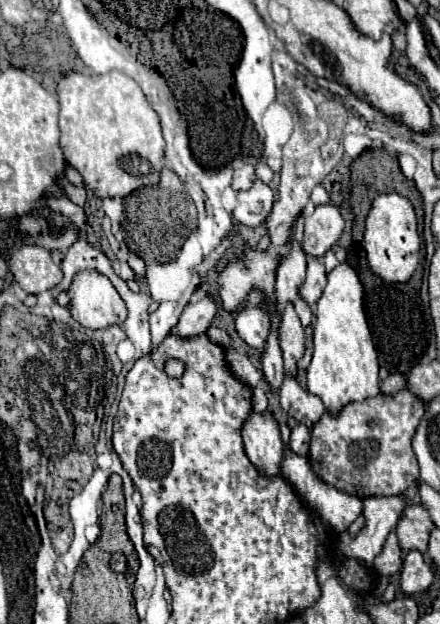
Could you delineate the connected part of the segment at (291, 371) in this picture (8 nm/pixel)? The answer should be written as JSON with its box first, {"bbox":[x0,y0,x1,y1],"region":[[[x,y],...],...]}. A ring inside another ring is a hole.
{"bbox":[278,302,304,376],"region":[[[288,302],[280,312],[280,326],[278,326],[278,342],[282,348],[284,370],[288,376],[296,376],[298,368],[296,362],[304,356],[304,328],[300,326],[300,318],[294,312],[292,302]]]}

